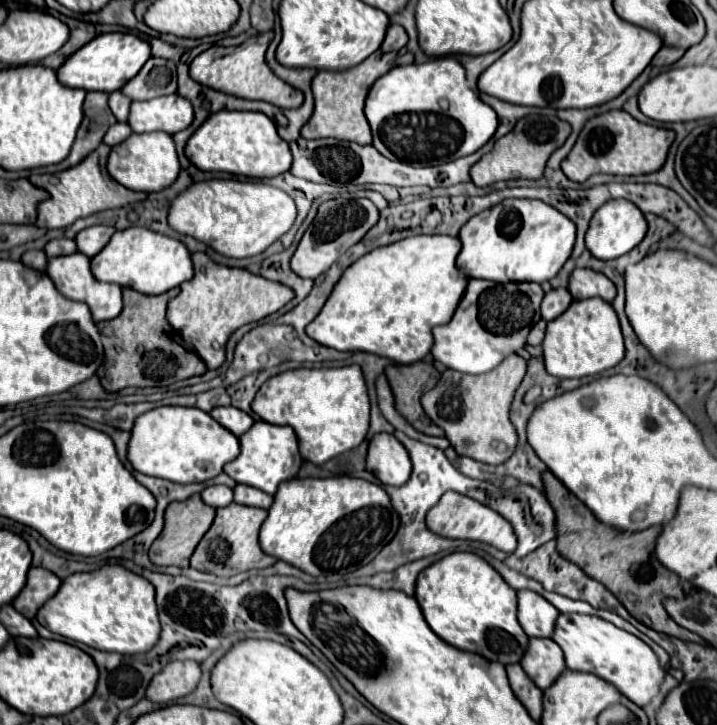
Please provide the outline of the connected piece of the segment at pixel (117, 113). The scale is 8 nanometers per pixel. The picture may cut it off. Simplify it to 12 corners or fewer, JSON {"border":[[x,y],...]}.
{"border":[[109,94],[109,108],[119,122],[127,120],[131,98]]}

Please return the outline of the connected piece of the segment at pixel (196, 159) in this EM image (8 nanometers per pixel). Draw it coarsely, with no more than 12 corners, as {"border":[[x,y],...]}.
{"border":[[215,112],[185,156],[209,172],[269,178],[291,168],[261,112]]}

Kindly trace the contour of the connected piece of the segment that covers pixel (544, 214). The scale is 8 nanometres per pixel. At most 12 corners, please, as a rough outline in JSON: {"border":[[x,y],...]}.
{"border":[[539,200],[471,218],[457,266],[493,282],[553,280],[575,224]]}

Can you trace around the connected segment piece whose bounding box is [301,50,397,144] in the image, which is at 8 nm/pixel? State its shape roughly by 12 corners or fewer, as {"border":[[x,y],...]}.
{"border":[[377,50],[355,68],[319,70],[303,138],[371,144],[363,102],[397,62]]}

